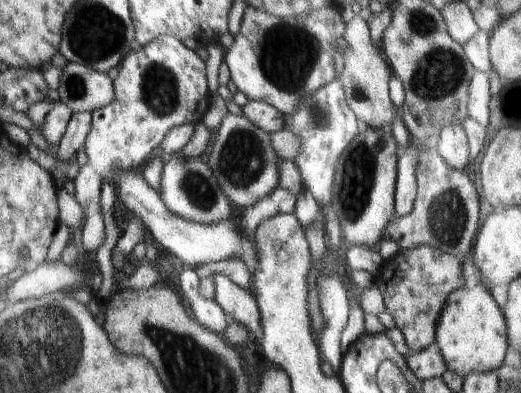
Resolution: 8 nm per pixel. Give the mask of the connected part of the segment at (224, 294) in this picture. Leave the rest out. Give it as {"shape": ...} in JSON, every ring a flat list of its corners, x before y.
{"shape":[[220,273,213,275,216,282,216,302,228,318,250,328,252,332,261,328,260,311,254,294]]}

